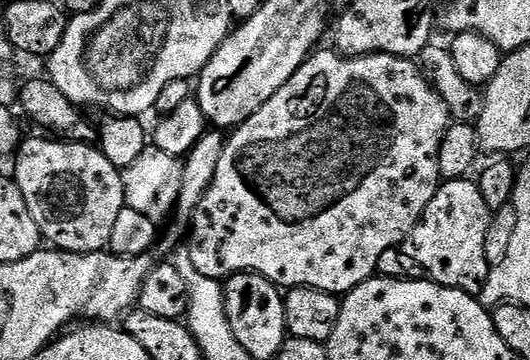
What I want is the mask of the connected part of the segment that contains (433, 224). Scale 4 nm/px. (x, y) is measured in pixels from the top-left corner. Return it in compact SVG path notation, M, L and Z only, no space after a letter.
M468 178L443 181L402 247L418 266L422 266L425 277L432 283L479 294L490 271L486 258L486 230L492 221L493 209L486 206L479 183L472 181L471 184L470 181Z

